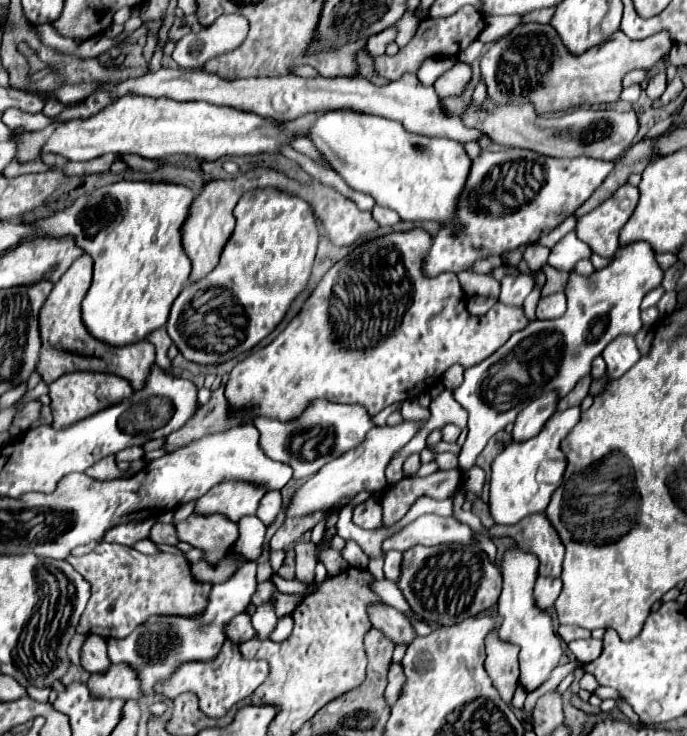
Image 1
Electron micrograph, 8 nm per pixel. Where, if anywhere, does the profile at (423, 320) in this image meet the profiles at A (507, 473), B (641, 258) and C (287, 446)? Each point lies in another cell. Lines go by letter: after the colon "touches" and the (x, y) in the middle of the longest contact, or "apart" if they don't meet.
A: apart
B: touches (499, 347)
C: touches (307, 405)

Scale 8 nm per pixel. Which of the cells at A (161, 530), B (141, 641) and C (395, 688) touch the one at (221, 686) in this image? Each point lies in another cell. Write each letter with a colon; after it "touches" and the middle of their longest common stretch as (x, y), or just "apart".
A: apart
B: touches (181, 664)
C: apart

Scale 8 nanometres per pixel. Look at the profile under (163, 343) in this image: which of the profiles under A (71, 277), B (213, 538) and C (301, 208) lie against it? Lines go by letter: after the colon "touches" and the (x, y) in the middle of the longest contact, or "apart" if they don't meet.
A: touches (154, 349)
B: apart
C: touches (169, 334)

